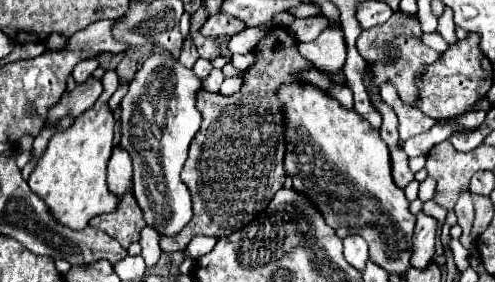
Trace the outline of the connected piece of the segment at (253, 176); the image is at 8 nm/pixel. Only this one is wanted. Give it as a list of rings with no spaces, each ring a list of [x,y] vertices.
[[[275,26],[255,46],[255,50],[253,50],[255,64],[245,72],[243,88],[237,94],[223,96],[223,94],[205,92],[205,90],[197,92],[197,108],[203,116],[203,124],[201,124],[199,132],[195,134],[195,138],[189,146],[189,158],[187,158],[187,162],[183,166],[183,172],[181,172],[181,180],[185,182],[185,186],[191,192],[193,218],[179,234],[169,236],[169,238],[165,238],[165,236],[159,238],[159,246],[161,246],[163,252],[169,254],[169,252],[183,250],[189,244],[189,240],[197,234],[221,238],[221,236],[227,236],[235,230],[241,230],[243,226],[247,226],[247,222],[251,222],[251,218],[257,218],[267,208],[267,204],[271,202],[275,192],[283,186],[283,182],[285,182],[285,170],[283,170],[283,112],[277,106],[275,86],[279,86],[279,82],[297,82],[295,74],[299,70],[311,66],[297,52],[297,44],[299,42],[289,34],[289,30],[285,26]]]

